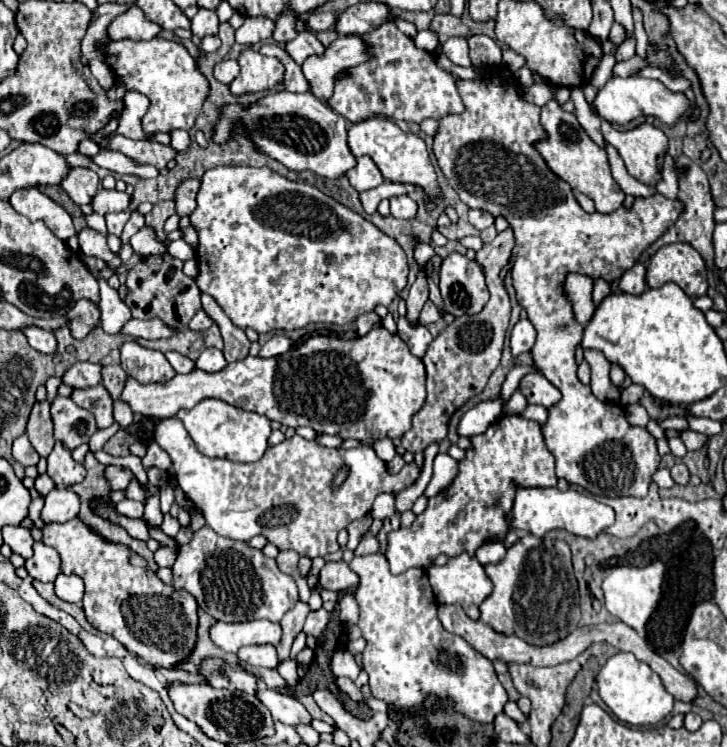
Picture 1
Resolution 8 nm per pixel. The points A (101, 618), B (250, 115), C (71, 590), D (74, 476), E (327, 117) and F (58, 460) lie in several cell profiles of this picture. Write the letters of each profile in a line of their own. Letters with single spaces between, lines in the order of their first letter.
A
B E
C
D F

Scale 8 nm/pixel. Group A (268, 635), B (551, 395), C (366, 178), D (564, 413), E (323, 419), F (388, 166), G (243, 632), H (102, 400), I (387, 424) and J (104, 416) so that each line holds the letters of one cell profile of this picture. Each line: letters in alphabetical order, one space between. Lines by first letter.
A G
B
C
D
E I
F
H J

